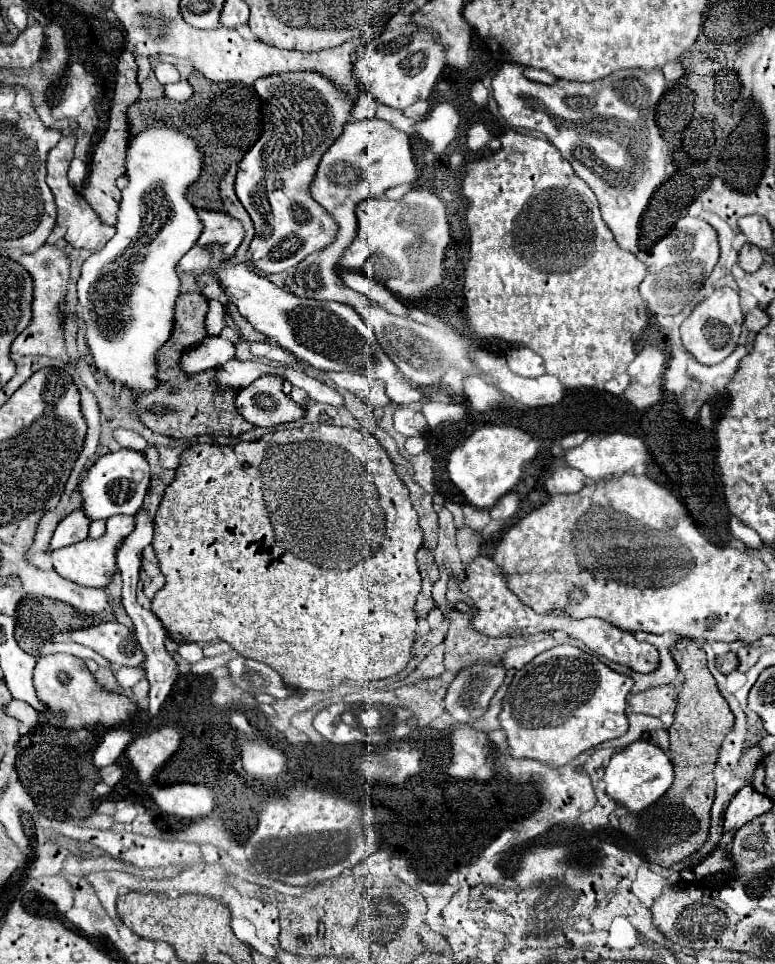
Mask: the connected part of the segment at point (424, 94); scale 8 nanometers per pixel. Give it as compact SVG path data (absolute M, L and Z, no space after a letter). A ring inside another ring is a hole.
M413 21L377 35L367 45L361 45L357 55L353 63L355 79L361 81L363 89L371 91L377 101L393 109L405 109L415 101L427 99L445 69L445 47L439 43L439 33L431 27L415 25Z

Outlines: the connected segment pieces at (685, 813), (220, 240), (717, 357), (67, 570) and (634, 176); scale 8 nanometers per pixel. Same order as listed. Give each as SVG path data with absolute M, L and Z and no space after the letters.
M681 639L673 647L673 657L685 675L677 699L675 721L669 727L669 755L675 767L675 781L669 791L651 807L619 817L621 829L631 835L651 863L671 867L703 847L709 837L709 811L715 799L713 767L725 735L733 727L733 713L717 689L717 681L707 669L705 651L691 639Z
M197 211L197 213L205 225L197 245L203 245L203 247L221 245L223 259L229 259L245 237L243 225L227 213L217 213L217 211Z
M729 287L717 289L711 297L701 301L693 313L683 321L681 325L681 341L685 349L703 365L715 365L721 363L727 355L733 353L737 347L739 333L743 329L743 311L739 305L737 291Z
M115 515L107 519L107 531L103 537L99 539L83 539L79 543L73 543L73 545L67 545L63 549L57 549L57 551L51 551L51 557L53 557L53 567L55 571L77 583L77 585L83 585L83 587L105 587L113 575L113 571L117 569L117 563L115 563L115 553L117 553L117 543L123 541L135 527L135 517L129 515Z
M503 63L493 77L493 97L505 123L511 129L539 129L547 135L547 139L571 163L575 173L597 195L603 221L613 231L619 247L631 253L639 253L649 245L655 245L657 239L675 227L675 221L683 217L687 205L691 205L685 197L685 181L675 175L675 165L671 165L671 149L655 121L655 107L661 99L661 91L665 89L661 69L621 69L619 73L611 73L595 83L557 79L553 85L543 85L525 79L521 65Z

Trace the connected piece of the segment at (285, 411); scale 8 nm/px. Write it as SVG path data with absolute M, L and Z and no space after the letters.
M263 375L237 393L235 407L245 421L257 427L273 427L305 415L305 411L281 391L283 381L282 377Z

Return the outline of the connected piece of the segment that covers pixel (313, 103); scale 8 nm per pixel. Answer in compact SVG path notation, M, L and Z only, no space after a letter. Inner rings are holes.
M297 71L261 77L253 83L263 113L263 135L239 161L235 191L255 223L251 261L263 273L281 273L335 239L335 219L309 195L317 165L329 145L339 139L351 117L353 99L321 73ZM261 181L265 197L261 197Z

